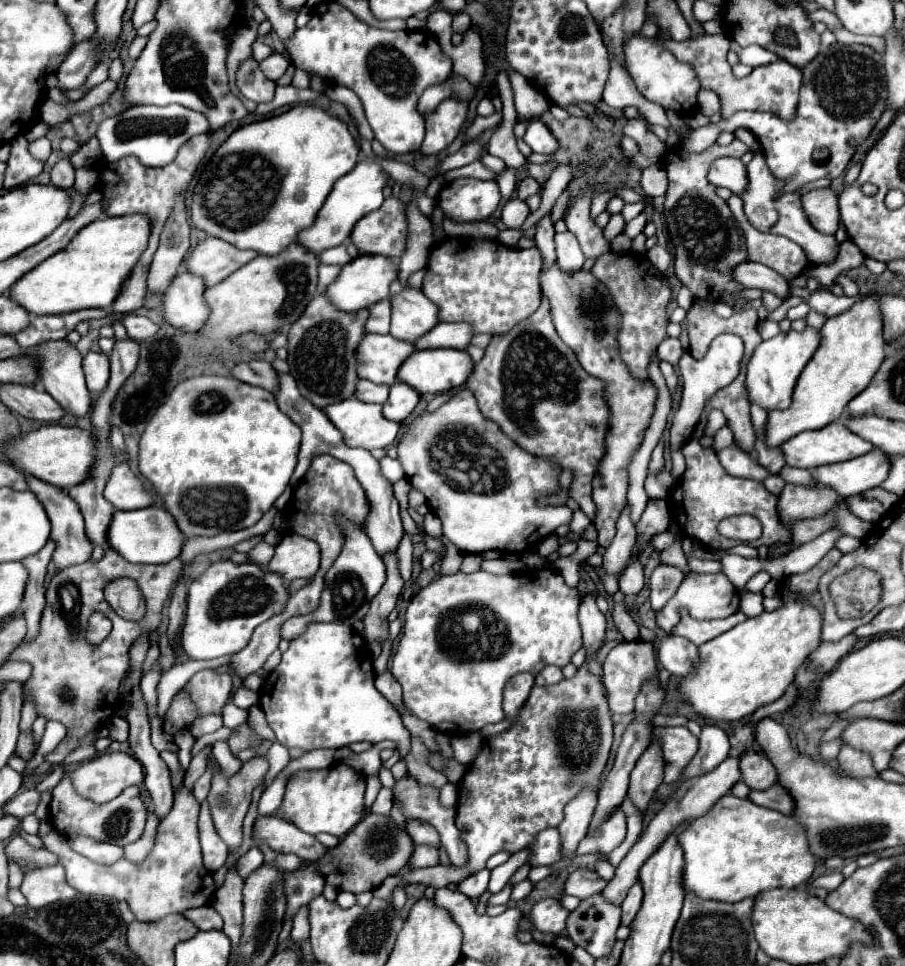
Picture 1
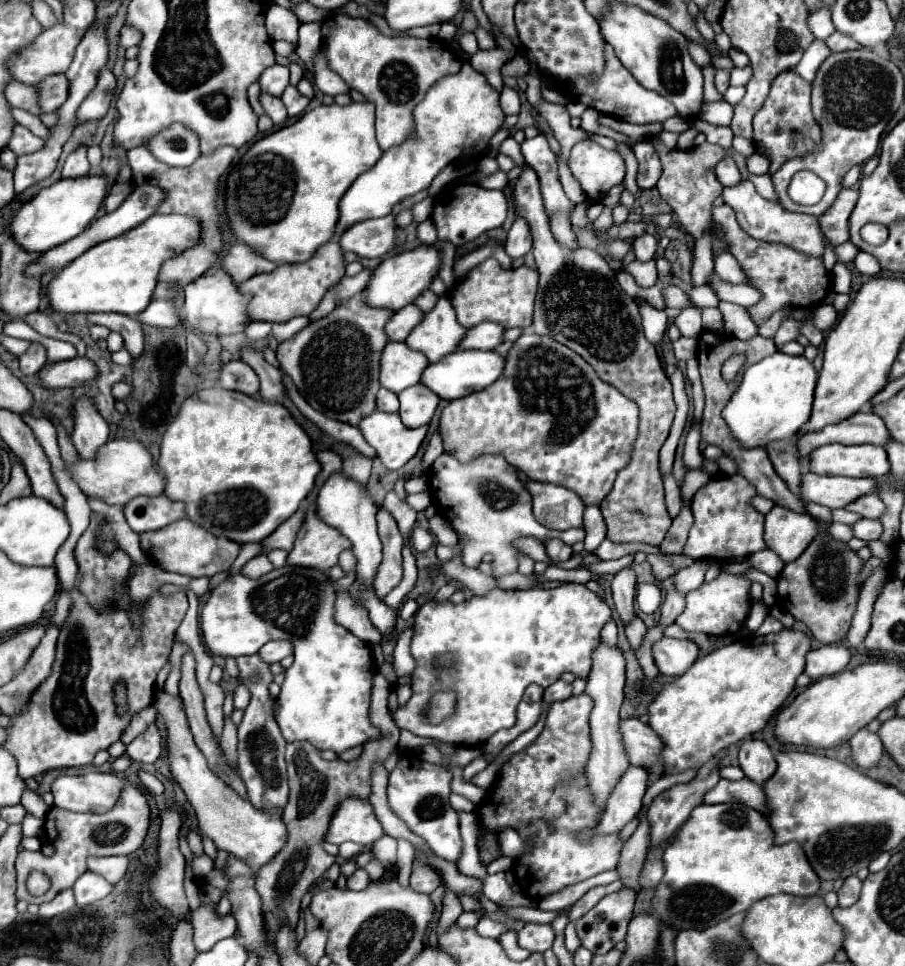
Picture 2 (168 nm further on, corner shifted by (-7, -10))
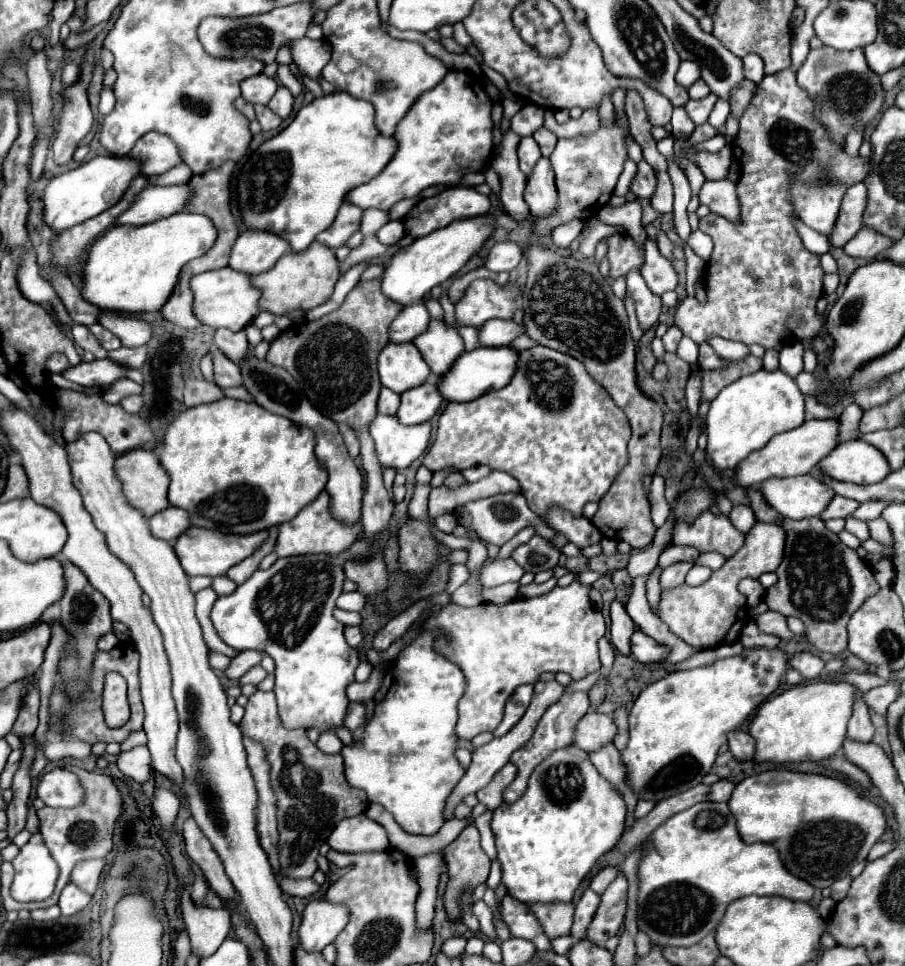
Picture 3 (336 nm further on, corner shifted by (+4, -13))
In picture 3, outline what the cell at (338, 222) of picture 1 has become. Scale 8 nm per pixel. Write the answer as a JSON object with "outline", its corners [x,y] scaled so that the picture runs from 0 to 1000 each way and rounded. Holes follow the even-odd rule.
{"outline":[[[509,72],[494,75],[494,79],[481,91],[476,91],[463,99],[463,104],[454,110],[454,114],[448,118],[448,122],[439,128],[439,135],[434,139],[434,143],[439,145],[439,155],[436,155],[434,164],[430,166],[430,170],[406,190],[390,195],[381,203],[381,209],[392,211],[399,217],[406,217],[406,215],[430,217],[436,209],[452,205],[452,203],[461,203],[463,199],[467,199],[474,193],[481,193],[481,190],[498,193],[501,188],[507,188],[516,178],[534,176],[536,168],[540,166],[543,151],[545,151],[543,112],[545,112],[545,106],[536,97],[534,85],[527,79],[523,79],[518,75],[509,75]]]}

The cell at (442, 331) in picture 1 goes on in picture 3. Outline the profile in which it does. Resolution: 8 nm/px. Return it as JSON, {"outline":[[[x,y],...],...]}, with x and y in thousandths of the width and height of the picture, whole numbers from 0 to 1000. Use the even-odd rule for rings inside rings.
{"outline":[[[538,331],[529,340],[527,350],[529,350],[531,358],[549,360],[549,358],[560,358],[576,344],[578,344],[578,340],[573,335],[569,335],[567,331]]]}

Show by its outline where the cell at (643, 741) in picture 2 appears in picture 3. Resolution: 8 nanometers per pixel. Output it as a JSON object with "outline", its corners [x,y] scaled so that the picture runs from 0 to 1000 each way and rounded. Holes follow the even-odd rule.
{"outline":[[[649,737],[649,741],[642,743],[635,758],[635,772],[646,778],[660,778],[669,770],[675,770],[682,762],[680,745],[671,739],[662,737]]]}

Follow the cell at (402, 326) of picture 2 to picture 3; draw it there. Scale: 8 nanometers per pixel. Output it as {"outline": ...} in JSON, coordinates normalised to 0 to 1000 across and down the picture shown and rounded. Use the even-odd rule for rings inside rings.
{"outline":[[[465,313],[445,317],[430,337],[430,354],[454,354],[474,335],[474,323]]]}

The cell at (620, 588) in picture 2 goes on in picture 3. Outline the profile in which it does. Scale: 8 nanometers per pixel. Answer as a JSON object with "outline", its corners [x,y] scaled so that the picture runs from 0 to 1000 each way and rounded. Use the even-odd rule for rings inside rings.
{"outline":[[[684,621],[675,623],[675,665],[686,677],[697,677],[697,658],[702,654],[702,644],[695,640],[691,625]]]}

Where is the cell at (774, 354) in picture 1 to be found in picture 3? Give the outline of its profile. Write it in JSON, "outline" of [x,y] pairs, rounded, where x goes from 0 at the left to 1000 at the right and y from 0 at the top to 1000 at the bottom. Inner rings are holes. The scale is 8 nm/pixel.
{"outline":[[[836,383],[801,400],[781,427],[781,470],[792,484],[812,484],[830,468],[841,466],[856,449],[881,443],[887,433],[887,408],[878,393],[859,383]]]}

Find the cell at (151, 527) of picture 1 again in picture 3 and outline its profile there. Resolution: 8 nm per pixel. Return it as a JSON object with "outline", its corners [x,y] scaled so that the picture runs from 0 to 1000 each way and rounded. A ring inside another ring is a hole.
{"outline":[[[211,545],[191,561],[191,567],[209,598],[215,598],[215,596],[238,598],[238,596],[246,596],[255,586],[260,586],[262,582],[280,573],[280,569],[288,563],[288,559],[293,559],[293,555],[295,555],[295,549],[282,551],[282,555],[253,555],[246,551],[231,551],[227,547]]]}

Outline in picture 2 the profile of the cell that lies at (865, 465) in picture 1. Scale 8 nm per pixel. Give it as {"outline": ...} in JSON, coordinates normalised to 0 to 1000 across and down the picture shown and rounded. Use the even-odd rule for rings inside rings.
{"outline":[[[886,490],[884,517],[913,523],[917,527],[935,525],[939,519],[968,506],[968,496],[941,496],[941,494],[913,494],[902,490]]]}

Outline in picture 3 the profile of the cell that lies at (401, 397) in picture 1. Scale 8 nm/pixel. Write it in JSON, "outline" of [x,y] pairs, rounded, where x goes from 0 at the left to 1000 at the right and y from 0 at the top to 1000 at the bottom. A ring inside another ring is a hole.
{"outline":[[[472,393],[470,398],[448,404],[443,408],[443,420],[436,431],[448,441],[467,439],[467,437],[476,435],[476,431],[485,424],[487,416],[490,416],[490,412],[483,406],[483,398],[478,393]]]}

